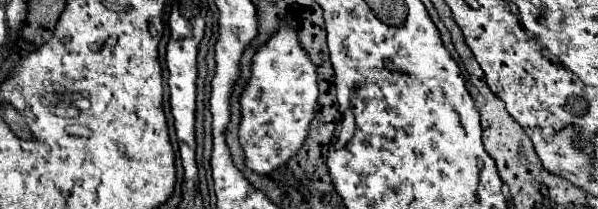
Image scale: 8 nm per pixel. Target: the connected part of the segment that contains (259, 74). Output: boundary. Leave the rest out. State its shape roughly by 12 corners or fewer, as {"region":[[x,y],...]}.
{"region":[[280,20],[252,56],[238,140],[256,174],[304,144],[316,66]]}

